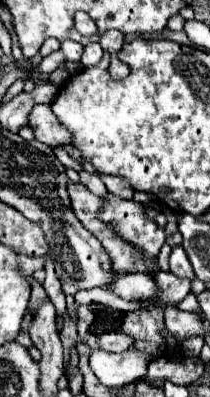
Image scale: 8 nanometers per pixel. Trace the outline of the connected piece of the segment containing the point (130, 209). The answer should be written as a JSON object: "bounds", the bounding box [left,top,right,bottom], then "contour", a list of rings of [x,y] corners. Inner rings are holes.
{"bounds":[98,193,166,257],"contour":[[[108,193],[104,205],[98,213],[98,219],[112,227],[112,231],[130,243],[132,247],[142,249],[146,257],[156,257],[160,247],[166,241],[166,233],[158,227],[144,211],[144,207],[132,199],[120,199]]]}

